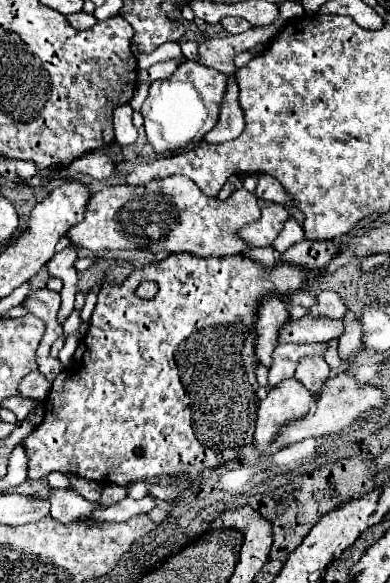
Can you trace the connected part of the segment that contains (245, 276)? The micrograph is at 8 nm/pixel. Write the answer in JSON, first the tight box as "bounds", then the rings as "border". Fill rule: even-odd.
{"bounds":[22,254,322,500],"border":[[[170,254],[162,262],[148,264],[142,270],[136,270],[124,284],[120,286],[104,286],[98,292],[98,302],[90,320],[90,328],[86,336],[80,340],[72,362],[66,370],[62,370],[56,380],[52,382],[50,394],[44,404],[44,420],[34,432],[22,440],[24,452],[28,456],[28,478],[30,480],[40,480],[46,478],[50,472],[62,472],[62,474],[76,474],[86,480],[94,480],[100,484],[132,484],[132,482],[144,482],[152,478],[164,478],[170,480],[172,484],[154,484],[150,488],[150,496],[158,500],[178,500],[184,490],[190,488],[190,484],[204,472],[212,470],[216,466],[228,464],[236,460],[246,446],[254,442],[254,420],[256,420],[256,410],[258,410],[258,382],[256,382],[256,368],[258,368],[258,358],[254,352],[254,342],[256,342],[256,308],[262,302],[264,296],[276,294],[276,296],[290,296],[298,290],[304,290],[310,282],[318,280],[322,270],[310,270],[298,264],[290,262],[278,262],[272,268],[258,264],[256,260],[248,258],[246,254],[236,254],[236,256],[220,256],[220,258],[196,258],[190,254]],[[152,280],[158,284],[158,294],[152,300],[142,300],[136,296],[136,288],[140,282]]]}

